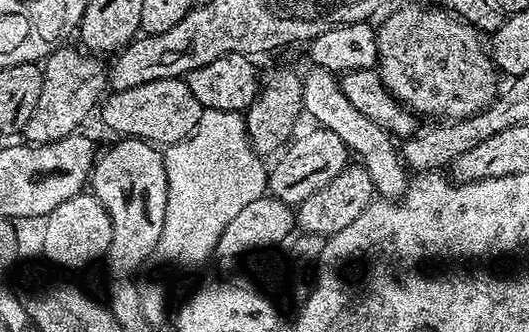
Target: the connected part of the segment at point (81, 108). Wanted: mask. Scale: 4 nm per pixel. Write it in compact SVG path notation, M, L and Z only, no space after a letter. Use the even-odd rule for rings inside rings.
M60 46L42 61L43 81L41 82L41 98L37 98L37 110L35 116L29 118L29 122L25 122L21 136L26 143L29 144L48 144L49 142L57 142L66 136L74 136L80 131L79 123L90 114L96 111L97 105L100 103L101 95L99 91L106 89L109 84L108 77L105 75L105 68L98 64L96 57L91 54L84 54L78 47L67 48L68 46Z

